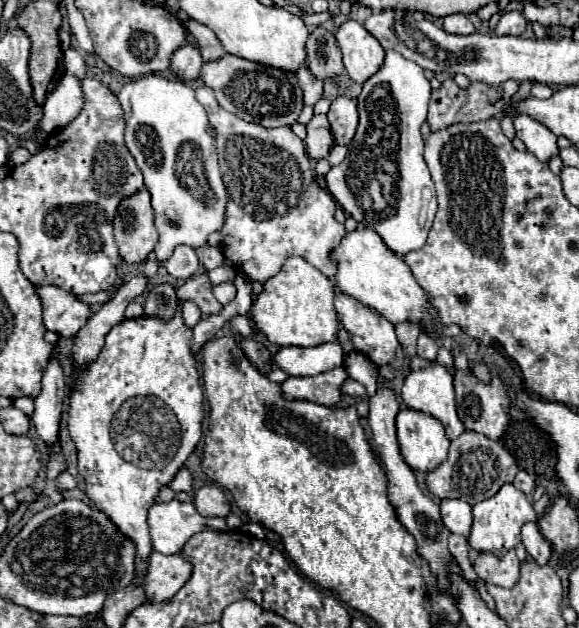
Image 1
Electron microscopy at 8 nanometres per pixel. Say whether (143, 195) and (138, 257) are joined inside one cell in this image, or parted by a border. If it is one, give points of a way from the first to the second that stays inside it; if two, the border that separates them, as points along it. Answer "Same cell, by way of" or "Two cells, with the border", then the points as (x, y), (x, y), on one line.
Same cell, by way of (140, 227)

